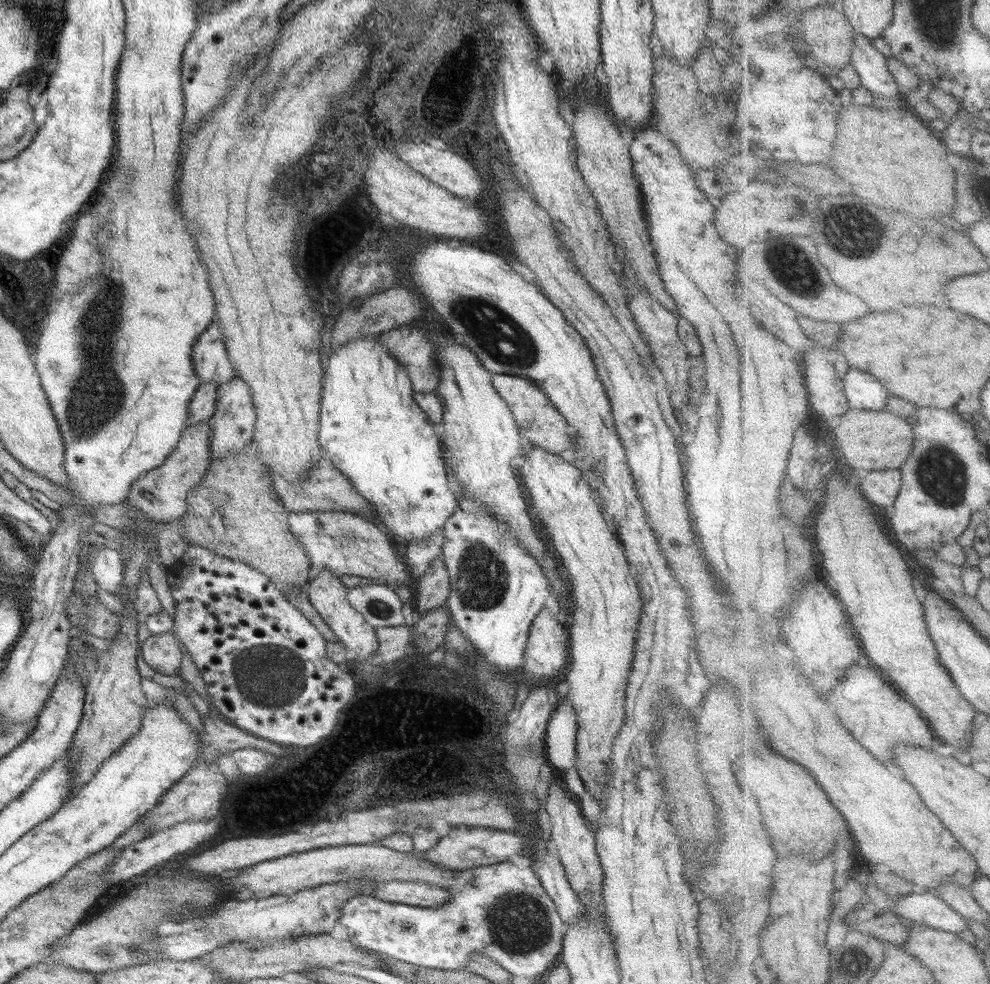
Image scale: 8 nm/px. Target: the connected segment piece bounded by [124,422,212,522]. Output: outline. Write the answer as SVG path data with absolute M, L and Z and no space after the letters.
M199 422L187 426L181 434L176 448L166 457L166 460L150 472L135 480L127 492L125 502L129 508L141 510L151 522L170 522L181 518L187 511L187 496L196 488L208 470L212 458L209 447L210 427L207 422Z

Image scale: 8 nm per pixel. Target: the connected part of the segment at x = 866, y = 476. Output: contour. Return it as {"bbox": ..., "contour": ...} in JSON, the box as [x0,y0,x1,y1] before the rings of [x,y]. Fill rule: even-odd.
{"bbox":[861,469,905,506],"contour":[[[902,469],[876,470],[861,474],[863,491],[868,498],[879,506],[897,505],[905,482]]]}

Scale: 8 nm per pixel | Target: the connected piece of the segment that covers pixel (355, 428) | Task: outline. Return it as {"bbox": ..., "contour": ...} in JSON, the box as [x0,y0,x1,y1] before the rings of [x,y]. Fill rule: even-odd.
{"bbox":[318,335,457,542],"contour":[[[378,335],[361,336],[356,340],[341,344],[336,350],[331,350],[328,356],[328,364],[324,372],[324,387],[322,388],[322,400],[319,412],[318,442],[324,450],[324,456],[354,485],[355,490],[373,506],[374,515],[371,517],[379,523],[387,534],[400,538],[402,542],[415,542],[426,539],[434,531],[443,528],[449,516],[457,507],[456,493],[448,487],[448,473],[443,459],[441,437],[438,435],[437,426],[428,418],[428,415],[414,401],[414,389],[410,377],[404,368],[385,346],[379,343]]]}

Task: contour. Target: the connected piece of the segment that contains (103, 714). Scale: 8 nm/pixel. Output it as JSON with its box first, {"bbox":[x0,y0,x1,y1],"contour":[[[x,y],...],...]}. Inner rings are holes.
{"bbox":[68,598,149,801],"contour":[[[133,598],[124,600],[124,614],[115,614],[119,620],[117,622],[119,632],[113,636],[113,640],[110,640],[108,651],[98,652],[99,666],[85,685],[83,717],[70,747],[76,778],[68,801],[78,794],[82,786],[94,778],[104,760],[118,753],[118,750],[122,749],[142,726],[142,713],[147,709],[149,701],[140,685],[145,679],[138,673],[136,665],[136,658],[140,653],[136,620],[140,620],[143,616],[134,610],[132,603],[134,603]]]}

